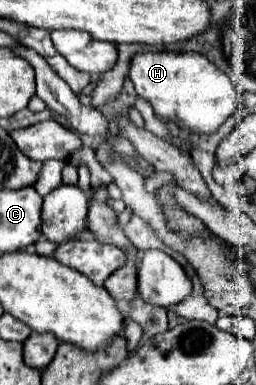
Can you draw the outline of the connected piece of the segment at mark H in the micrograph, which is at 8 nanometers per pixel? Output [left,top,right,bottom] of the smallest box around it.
[129,52,239,134]

